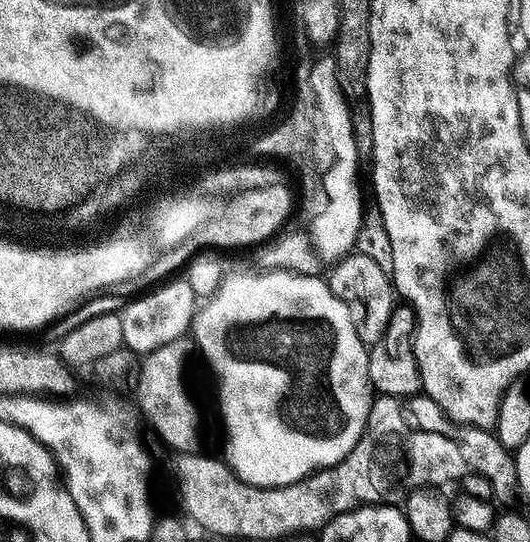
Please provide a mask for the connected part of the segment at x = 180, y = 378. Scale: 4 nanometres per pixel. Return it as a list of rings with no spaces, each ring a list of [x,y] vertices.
[[[190,337],[178,338],[157,348],[152,354],[146,355],[145,361],[140,365],[137,373],[139,387],[136,388],[135,394],[139,397],[139,406],[147,413],[156,432],[175,449],[175,452],[194,451],[196,449],[195,441],[199,438],[199,410],[195,407],[190,392],[187,391],[187,378],[183,375],[187,370],[187,361],[190,360],[191,353],[194,355],[196,350],[197,347]]]

